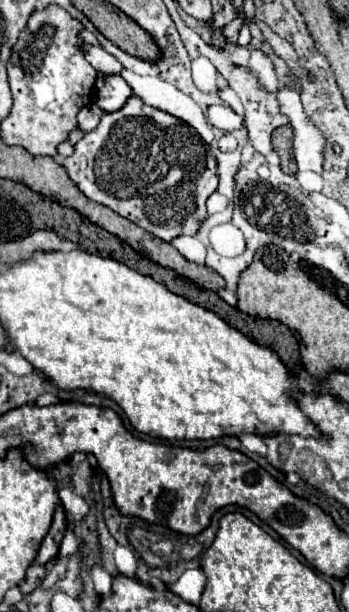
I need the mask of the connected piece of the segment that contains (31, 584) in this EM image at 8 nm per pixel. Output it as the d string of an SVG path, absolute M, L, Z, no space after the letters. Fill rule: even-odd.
M33 563L33 565L27 569L25 581L19 585L19 591L21 591L23 595L35 591L35 587L39 587L39 583L43 581L43 575L45 575L45 567L39 565L39 563Z

